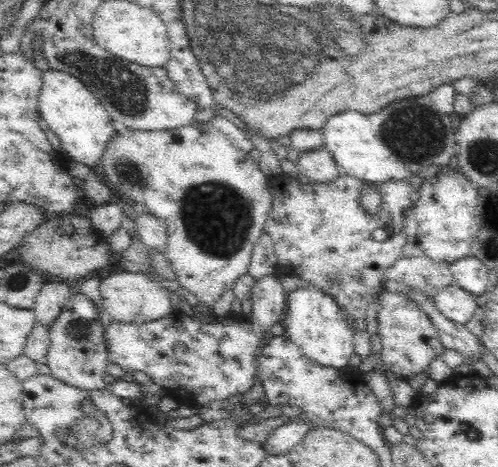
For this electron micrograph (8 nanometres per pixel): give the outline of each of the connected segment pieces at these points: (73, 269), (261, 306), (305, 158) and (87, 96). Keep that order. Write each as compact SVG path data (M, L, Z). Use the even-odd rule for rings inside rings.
M60 213L47 219L27 234L22 243L16 247L20 252L23 264L39 272L48 272L52 276L68 280L85 280L96 270L110 266L113 251L109 248L108 240L102 237L101 232L93 228L87 217Z
M264 276L252 288L251 303L251 323L240 317L237 323L222 325L214 318L192 319L192 315L182 314L180 310L172 310L170 315L151 323L113 321L105 330L109 360L126 372L144 372L149 380L160 384L182 405L193 404L200 408L212 400L224 400L238 392L242 394L254 384L255 358L262 332L280 322L285 314L287 293L276 277ZM177 344L182 344L184 350L177 351Z
M323 144L312 150L300 152L298 160L294 164L298 169L298 174L304 176L305 180L311 183L332 182L340 175L336 161Z
M48 69L42 74L38 105L39 114L43 116L45 124L58 136L61 148L73 160L95 168L107 151L106 147L114 138L116 131L111 116L86 88L86 85L68 73Z

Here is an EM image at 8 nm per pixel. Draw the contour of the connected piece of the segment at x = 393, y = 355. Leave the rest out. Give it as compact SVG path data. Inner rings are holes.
M384 288L376 299L378 299L376 334L380 337L380 344L383 346L381 360L384 368L406 380L418 374L426 374L430 362L447 349L431 318L403 291L391 292Z

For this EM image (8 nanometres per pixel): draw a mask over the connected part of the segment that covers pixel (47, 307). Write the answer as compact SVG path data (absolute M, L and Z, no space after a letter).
M46 283L38 293L33 311L38 323L48 330L51 324L60 316L64 305L72 295L68 283Z

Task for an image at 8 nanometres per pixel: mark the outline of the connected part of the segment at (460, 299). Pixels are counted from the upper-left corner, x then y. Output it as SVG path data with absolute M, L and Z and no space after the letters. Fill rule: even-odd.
M452 284L436 294L434 304L448 320L465 325L472 320L475 311L479 310L476 297L462 290L457 284Z

